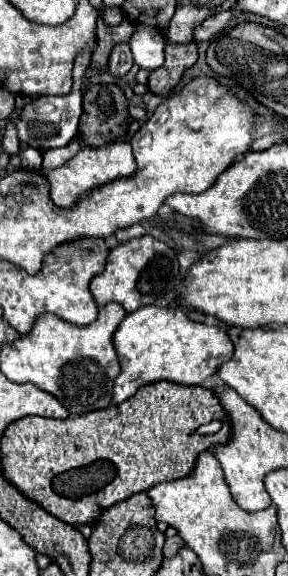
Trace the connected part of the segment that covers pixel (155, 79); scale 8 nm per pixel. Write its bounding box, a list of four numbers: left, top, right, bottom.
[148,39,198,97]

